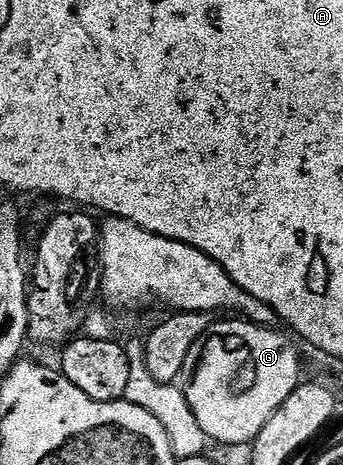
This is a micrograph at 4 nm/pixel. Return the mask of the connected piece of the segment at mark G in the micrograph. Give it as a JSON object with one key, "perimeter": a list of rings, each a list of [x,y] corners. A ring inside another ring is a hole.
{"perimeter":[[[222,318],[211,323],[210,331],[202,337],[196,348],[196,359],[185,377],[184,391],[188,405],[206,435],[207,441],[218,444],[249,445],[264,430],[264,426],[284,406],[284,402],[297,390],[302,372],[298,361],[298,352],[294,349],[295,341],[285,331],[273,328],[262,328],[241,318]]]}

